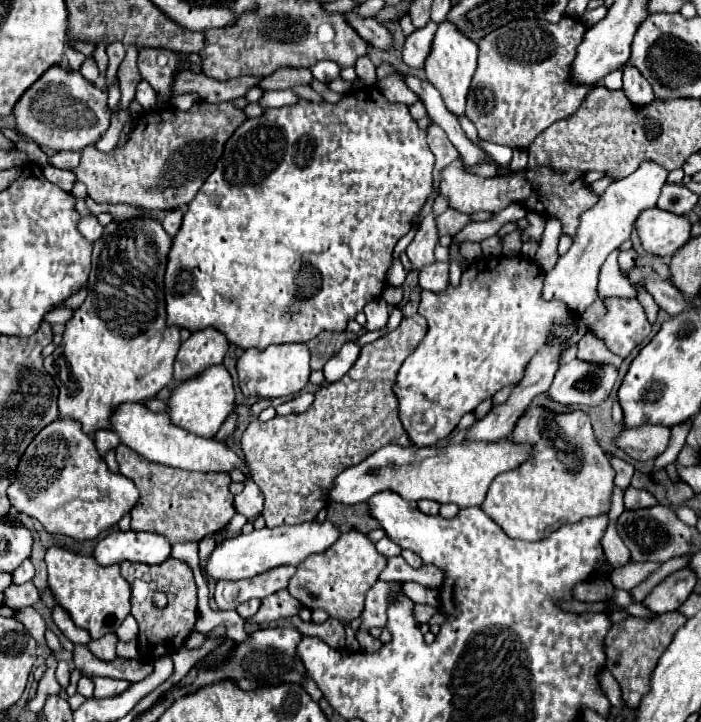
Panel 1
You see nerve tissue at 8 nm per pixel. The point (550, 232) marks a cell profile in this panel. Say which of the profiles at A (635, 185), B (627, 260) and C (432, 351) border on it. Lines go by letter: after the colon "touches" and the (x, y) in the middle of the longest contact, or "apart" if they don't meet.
A: touches (554, 265)
B: apart
C: touches (539, 265)

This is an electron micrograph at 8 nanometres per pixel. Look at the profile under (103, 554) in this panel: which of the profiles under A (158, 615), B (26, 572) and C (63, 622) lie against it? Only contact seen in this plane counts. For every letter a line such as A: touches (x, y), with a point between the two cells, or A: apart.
A: touches (144, 562)
B: apart
C: apart

